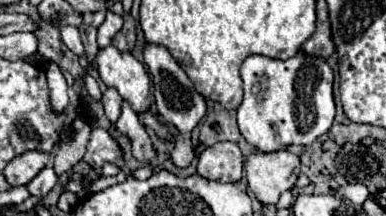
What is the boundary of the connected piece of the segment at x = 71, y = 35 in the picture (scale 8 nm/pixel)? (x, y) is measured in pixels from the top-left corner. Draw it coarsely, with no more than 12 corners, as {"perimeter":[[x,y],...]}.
{"perimeter":[[59,27],[63,43],[75,55],[87,55],[81,43],[79,29]]}

